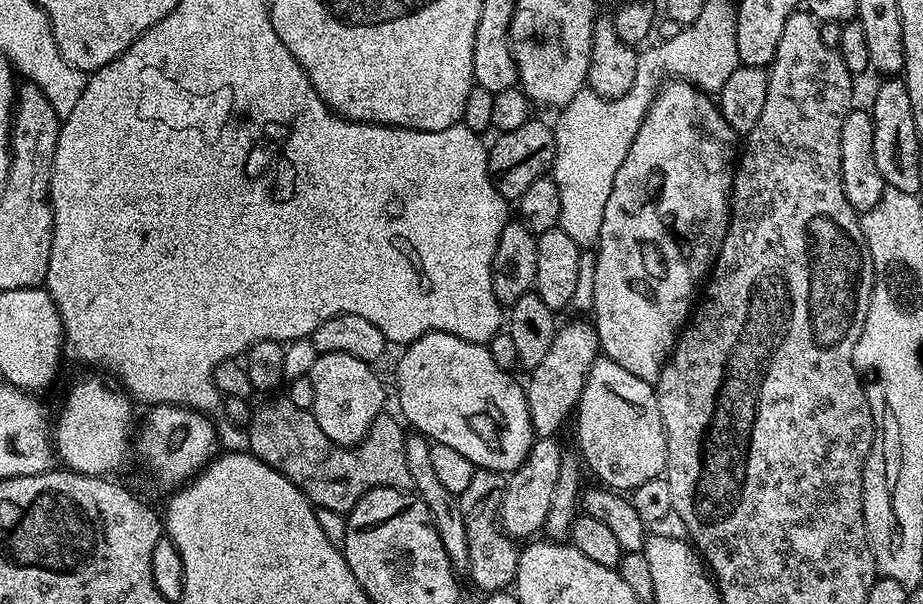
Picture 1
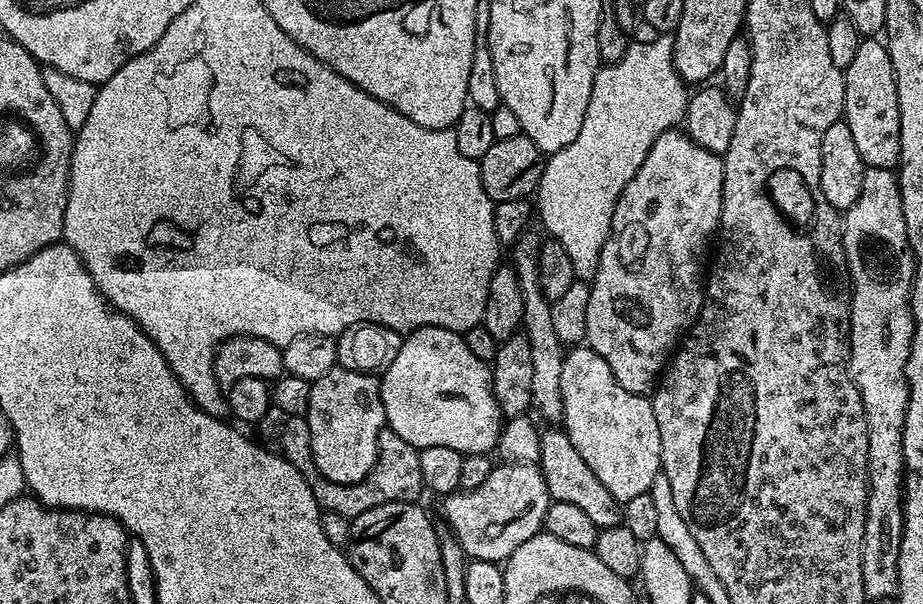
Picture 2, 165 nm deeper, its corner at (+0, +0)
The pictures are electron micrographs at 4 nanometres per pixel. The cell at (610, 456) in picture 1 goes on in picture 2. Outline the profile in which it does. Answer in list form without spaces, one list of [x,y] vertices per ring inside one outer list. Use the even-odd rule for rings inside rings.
[[[587,346],[565,351],[561,390],[563,431],[574,442],[574,450],[582,454],[582,462],[594,470],[598,482],[621,502],[649,491],[655,476],[662,472],[658,418],[654,418],[651,399],[626,390],[614,378],[606,358]]]

